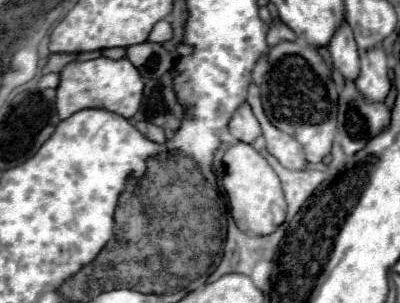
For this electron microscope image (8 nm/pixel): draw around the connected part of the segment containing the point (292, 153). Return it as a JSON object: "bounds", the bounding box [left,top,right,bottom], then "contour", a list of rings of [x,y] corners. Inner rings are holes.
{"bounds":[248,85,308,171],"contour":[[[254,85],[250,87],[248,101],[250,101],[252,109],[254,109],[256,119],[258,119],[260,125],[262,125],[262,131],[264,131],[264,137],[266,137],[266,149],[268,149],[286,169],[292,169],[292,171],[302,171],[302,169],[306,169],[308,161],[306,161],[306,157],[304,157],[302,145],[300,145],[294,137],[282,133],[282,131],[276,129],[272,123],[268,123],[264,111],[262,111],[262,105],[260,105],[258,87],[254,87]]]}

